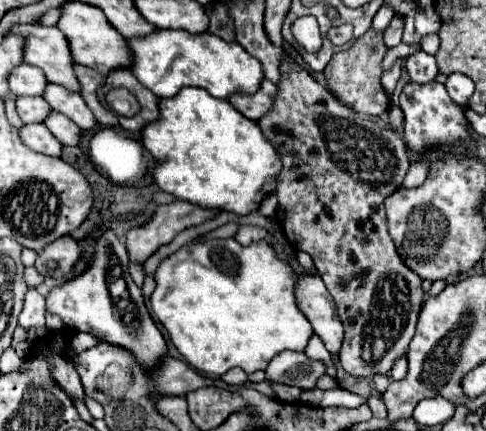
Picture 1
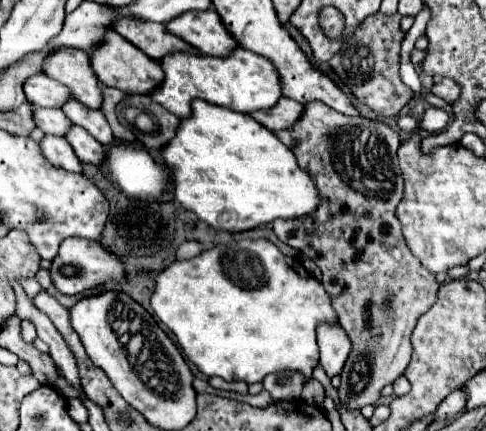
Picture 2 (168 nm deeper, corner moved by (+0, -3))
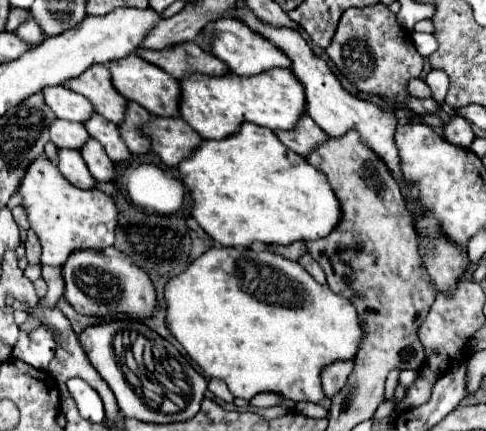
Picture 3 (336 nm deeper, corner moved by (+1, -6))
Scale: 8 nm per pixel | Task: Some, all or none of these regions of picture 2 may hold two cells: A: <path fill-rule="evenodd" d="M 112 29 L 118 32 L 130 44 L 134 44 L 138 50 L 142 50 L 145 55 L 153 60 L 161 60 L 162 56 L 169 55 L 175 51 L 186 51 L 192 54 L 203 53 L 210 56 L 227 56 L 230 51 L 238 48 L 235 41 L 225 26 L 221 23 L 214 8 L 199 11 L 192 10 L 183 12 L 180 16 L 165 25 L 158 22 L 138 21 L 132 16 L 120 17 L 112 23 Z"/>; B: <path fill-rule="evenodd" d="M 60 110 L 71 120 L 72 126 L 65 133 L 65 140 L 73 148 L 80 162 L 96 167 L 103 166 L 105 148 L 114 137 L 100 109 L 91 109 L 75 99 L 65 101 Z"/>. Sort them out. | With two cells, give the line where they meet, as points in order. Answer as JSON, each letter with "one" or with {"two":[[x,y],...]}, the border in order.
{"A":{"two":[[164,25],[169,31],[192,45],[198,52]]},"B":{"two":[[72,125],[80,125],[105,147]]}}

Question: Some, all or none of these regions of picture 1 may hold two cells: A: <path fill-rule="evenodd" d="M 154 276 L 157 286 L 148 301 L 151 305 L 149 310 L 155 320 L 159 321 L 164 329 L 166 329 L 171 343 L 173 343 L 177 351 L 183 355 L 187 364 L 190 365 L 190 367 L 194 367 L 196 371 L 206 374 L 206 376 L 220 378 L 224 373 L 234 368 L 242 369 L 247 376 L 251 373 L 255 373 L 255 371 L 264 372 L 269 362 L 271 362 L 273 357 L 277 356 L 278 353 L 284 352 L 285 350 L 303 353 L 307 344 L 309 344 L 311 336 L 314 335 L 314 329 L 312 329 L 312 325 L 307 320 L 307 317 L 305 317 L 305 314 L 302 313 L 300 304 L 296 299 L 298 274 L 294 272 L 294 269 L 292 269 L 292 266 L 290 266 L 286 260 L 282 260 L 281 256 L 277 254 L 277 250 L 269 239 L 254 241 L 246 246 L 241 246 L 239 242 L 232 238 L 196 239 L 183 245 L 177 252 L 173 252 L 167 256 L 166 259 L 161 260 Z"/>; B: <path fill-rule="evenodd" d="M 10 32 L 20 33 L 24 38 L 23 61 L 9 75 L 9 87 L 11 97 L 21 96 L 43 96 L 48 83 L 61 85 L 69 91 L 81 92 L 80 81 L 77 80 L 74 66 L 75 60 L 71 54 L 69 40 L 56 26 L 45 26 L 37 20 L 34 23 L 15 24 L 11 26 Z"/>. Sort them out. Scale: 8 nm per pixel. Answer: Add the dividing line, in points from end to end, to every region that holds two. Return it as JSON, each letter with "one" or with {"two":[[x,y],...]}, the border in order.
{"A":"one","B":{"two":[[24,62],[39,68],[48,82]]}}

